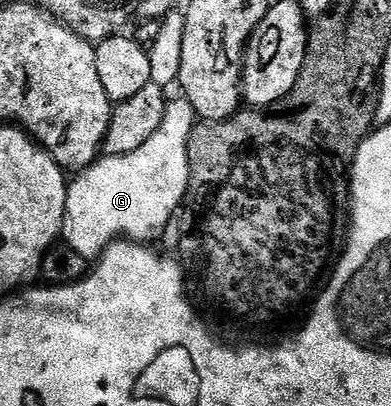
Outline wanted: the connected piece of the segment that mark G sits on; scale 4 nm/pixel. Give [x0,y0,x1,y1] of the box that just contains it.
[61,98,196,262]

